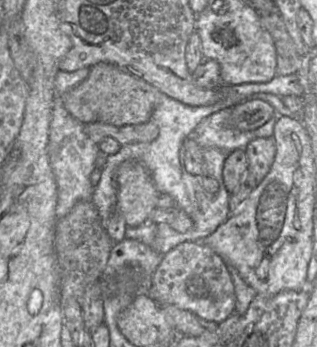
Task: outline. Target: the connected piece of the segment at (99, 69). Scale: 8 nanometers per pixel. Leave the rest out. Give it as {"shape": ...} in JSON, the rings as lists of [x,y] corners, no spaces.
{"shape":[[[100,62],[91,67],[88,77],[62,96],[65,109],[80,123],[105,123],[114,126],[137,125],[150,120],[164,95],[159,89],[114,64]]]}

